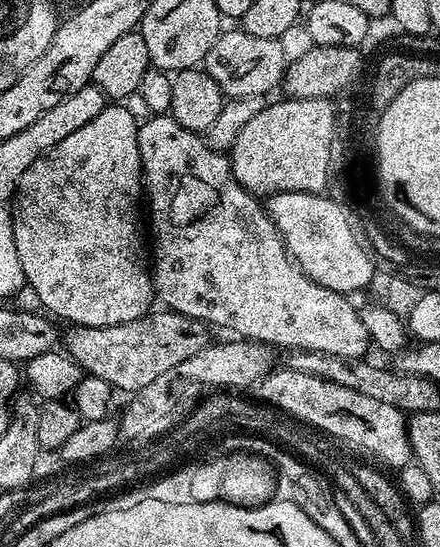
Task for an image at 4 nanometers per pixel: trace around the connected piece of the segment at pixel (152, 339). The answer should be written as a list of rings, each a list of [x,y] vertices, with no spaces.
[[[168,309],[150,310],[148,315],[135,321],[127,321],[110,327],[82,327],[73,325],[69,332],[64,332],[64,350],[79,364],[86,375],[103,377],[118,392],[142,391],[155,377],[167,373],[167,369],[195,357],[211,343],[210,328],[198,319],[189,319],[178,311]]]

